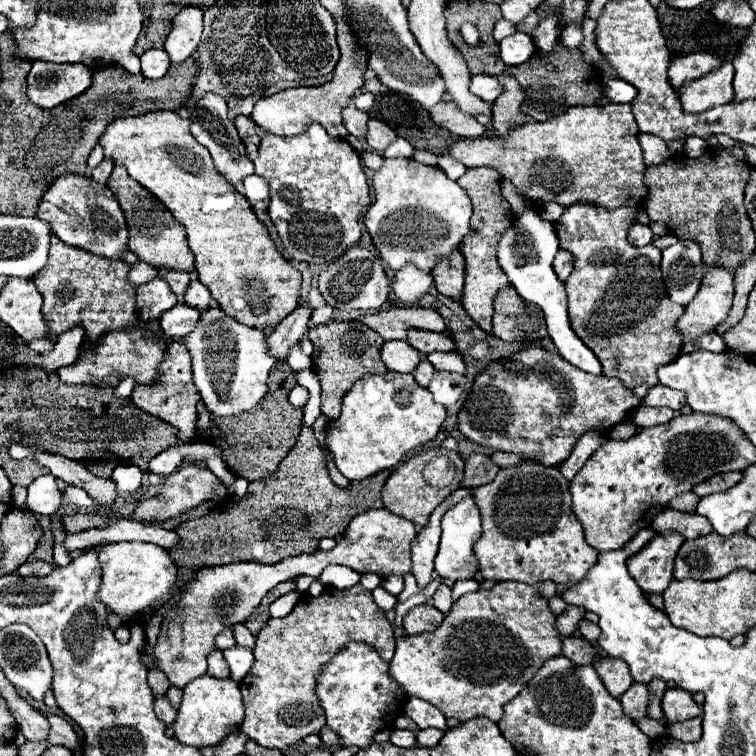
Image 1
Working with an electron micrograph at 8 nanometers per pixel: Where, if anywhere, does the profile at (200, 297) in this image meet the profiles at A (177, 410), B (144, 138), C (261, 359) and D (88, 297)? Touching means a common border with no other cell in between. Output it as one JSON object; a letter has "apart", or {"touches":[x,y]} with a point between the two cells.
{"A":"apart","B":{"touches":[207,287]},"C":{"touches":[208,307]},"D":"apart"}

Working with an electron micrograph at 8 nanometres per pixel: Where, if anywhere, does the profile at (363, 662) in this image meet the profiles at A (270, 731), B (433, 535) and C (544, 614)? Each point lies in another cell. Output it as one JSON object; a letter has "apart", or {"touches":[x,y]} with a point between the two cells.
{"A":{"touches":[331,659]},"B":"apart","C":{"touches":[396,681]}}

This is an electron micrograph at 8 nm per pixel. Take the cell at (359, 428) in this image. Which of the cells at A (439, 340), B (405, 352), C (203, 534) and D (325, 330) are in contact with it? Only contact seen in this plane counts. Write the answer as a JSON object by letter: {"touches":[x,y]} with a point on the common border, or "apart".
{"A":"apart","B":{"touches":[399,372]},"C":{"touches":[371,475]},"D":{"touches":[351,388]}}

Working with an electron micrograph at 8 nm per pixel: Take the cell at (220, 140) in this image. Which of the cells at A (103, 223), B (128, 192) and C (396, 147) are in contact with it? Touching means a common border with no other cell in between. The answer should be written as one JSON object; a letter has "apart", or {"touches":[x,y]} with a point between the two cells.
{"A":"apart","B":"apart","C":"apart"}

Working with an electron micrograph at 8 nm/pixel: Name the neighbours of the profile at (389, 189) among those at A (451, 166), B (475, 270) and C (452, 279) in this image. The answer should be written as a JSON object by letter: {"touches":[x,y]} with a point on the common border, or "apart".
{"A":{"touches":[446,173]},"B":{"touches":[472,210]},"C":{"touches":[444,257]}}

